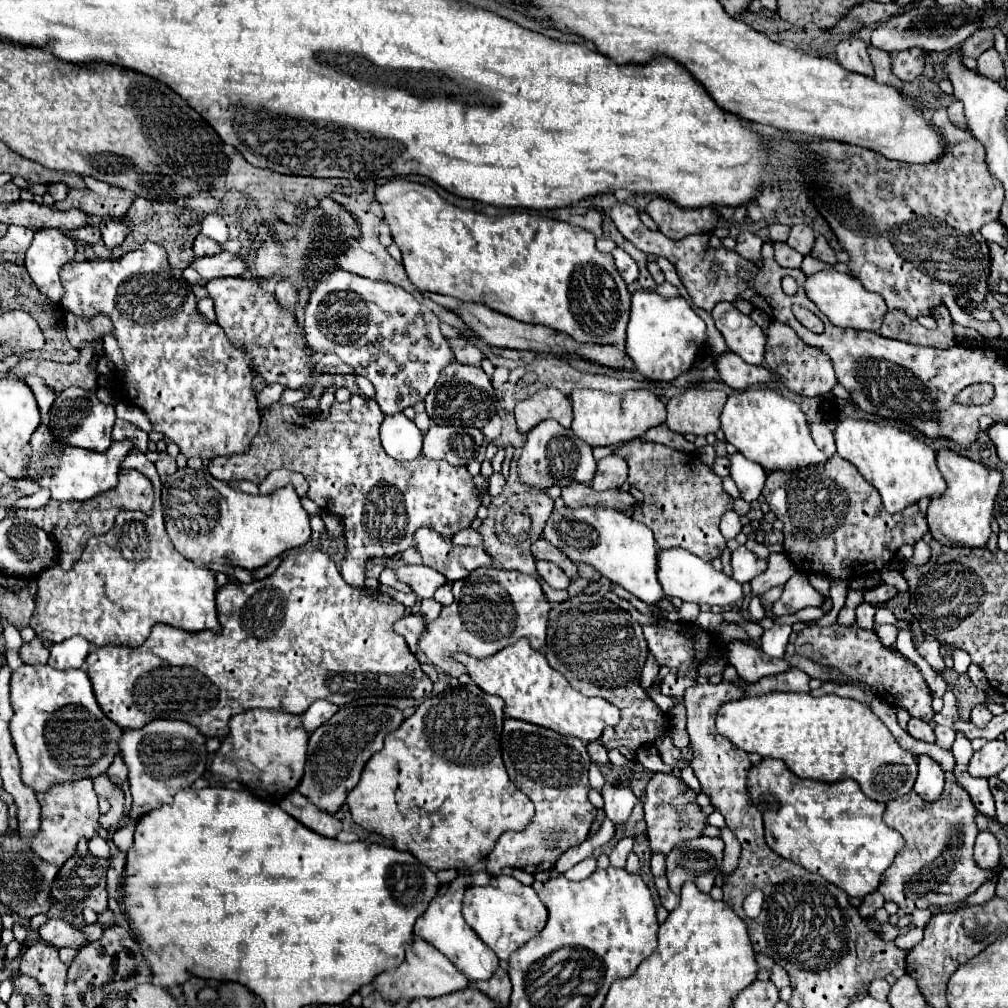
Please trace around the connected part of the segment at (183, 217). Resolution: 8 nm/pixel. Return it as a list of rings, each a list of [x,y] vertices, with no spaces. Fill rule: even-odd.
[[[137,198],[133,202],[127,218],[129,218],[129,226],[133,228],[133,232],[119,248],[113,250],[113,258],[121,258],[123,254],[137,250],[139,246],[143,246],[145,242],[151,240],[151,242],[159,242],[161,246],[167,248],[169,262],[175,270],[185,270],[195,260],[193,240],[197,238],[197,234],[201,230],[201,222],[203,222],[203,216],[199,212],[181,208],[175,202],[149,202],[145,198]]]

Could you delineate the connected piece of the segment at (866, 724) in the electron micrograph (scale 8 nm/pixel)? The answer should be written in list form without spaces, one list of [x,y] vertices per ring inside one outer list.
[[[771,692],[765,696],[751,696],[751,698],[725,702],[717,712],[717,730],[719,734],[723,734],[735,746],[739,746],[749,754],[753,752],[763,758],[783,760],[787,768],[799,778],[811,778],[827,784],[843,778],[851,778],[859,784],[865,796],[883,804],[911,792],[915,784],[915,758],[895,742],[893,734],[871,712],[871,708],[867,708],[857,700],[841,698],[837,694],[823,694],[815,698],[811,694]]]

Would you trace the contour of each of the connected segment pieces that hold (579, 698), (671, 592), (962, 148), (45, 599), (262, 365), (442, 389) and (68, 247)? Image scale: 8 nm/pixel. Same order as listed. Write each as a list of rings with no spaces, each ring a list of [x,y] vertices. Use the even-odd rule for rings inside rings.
[[[519,640],[481,660],[469,654],[453,654],[451,658],[467,668],[467,674],[481,690],[505,700],[505,716],[509,718],[551,728],[559,734],[571,734],[585,742],[599,740],[607,726],[619,722],[619,710],[613,704],[607,704],[601,698],[587,698],[573,690],[563,674],[553,670],[547,664],[547,658],[529,646],[529,640]]]
[[[671,548],[671,550],[659,550],[657,552],[657,578],[663,588],[663,592],[673,598],[681,598],[683,602],[695,602],[695,604],[707,604],[707,606],[727,606],[735,604],[743,598],[741,584],[729,578],[723,572],[717,572],[709,562],[697,558],[695,554],[689,554],[683,548]]]
[[[941,110],[931,114],[929,124],[935,126],[945,142],[945,152],[935,164],[891,162],[871,150],[823,140],[819,144],[809,144],[809,152],[819,160],[815,166],[803,170],[809,178],[809,182],[805,182],[809,200],[827,220],[841,248],[851,256],[851,274],[859,278],[867,290],[881,294],[889,310],[903,310],[911,318],[929,314],[931,308],[941,304],[945,294],[959,298],[967,294],[975,282],[987,280],[989,248],[979,230],[983,224],[997,220],[1003,204],[1003,186],[991,176],[985,164],[983,144],[969,134],[971,130],[953,126]]]
[[[133,448],[121,468],[135,468],[141,474],[145,474],[147,478],[151,478],[153,486],[155,486],[155,506],[153,506],[153,514],[147,516],[143,512],[119,512],[115,526],[103,534],[103,536],[93,536],[87,542],[87,548],[83,550],[81,560],[73,566],[73,570],[65,572],[59,564],[43,570],[37,576],[37,584],[39,584],[39,594],[37,594],[37,608],[35,614],[31,618],[31,628],[35,630],[37,638],[43,642],[53,642],[59,644],[71,636],[83,636],[87,642],[91,642],[93,646],[141,646],[153,626],[157,624],[169,624],[175,626],[179,630],[185,632],[201,632],[201,630],[213,630],[213,628],[221,628],[219,620],[217,620],[217,610],[215,610],[215,592],[217,592],[217,584],[215,584],[215,574],[207,568],[195,566],[193,562],[189,562],[187,558],[183,558],[175,546],[171,544],[167,532],[165,532],[165,524],[163,524],[163,514],[161,514],[161,480],[159,474],[155,470],[155,466],[147,460],[147,456],[143,452],[139,452],[137,448]]]
[[[215,278],[207,286],[209,298],[215,302],[217,324],[237,346],[243,346],[251,356],[255,370],[263,376],[265,384],[281,384],[291,390],[309,388],[311,398],[321,398],[323,392],[335,384],[333,374],[319,376],[313,380],[315,364],[311,362],[311,348],[307,346],[305,330],[297,322],[295,314],[281,308],[273,292],[267,292],[259,286],[257,280],[245,278]]]
[[[449,364],[443,368],[435,388],[425,398],[425,410],[433,424],[443,426],[475,426],[483,428],[489,418],[497,414],[497,396],[491,386],[489,376],[481,370],[481,366],[463,366],[463,364]]]
[[[37,230],[33,242],[25,254],[25,268],[31,274],[37,288],[51,300],[59,302],[63,286],[59,268],[71,262],[75,256],[75,242],[61,230]]]

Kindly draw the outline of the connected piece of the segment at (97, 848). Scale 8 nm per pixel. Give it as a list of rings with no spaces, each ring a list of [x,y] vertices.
[[[93,836],[93,838],[89,840],[89,852],[97,854],[97,858],[107,858],[109,846],[107,846],[107,842],[105,842],[101,836]]]

